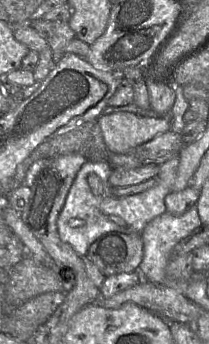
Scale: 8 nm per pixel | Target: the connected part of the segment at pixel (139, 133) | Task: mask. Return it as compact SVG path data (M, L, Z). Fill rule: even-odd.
M121 112L102 114L98 122L104 142L111 153L126 153L171 130L169 115L149 117Z

